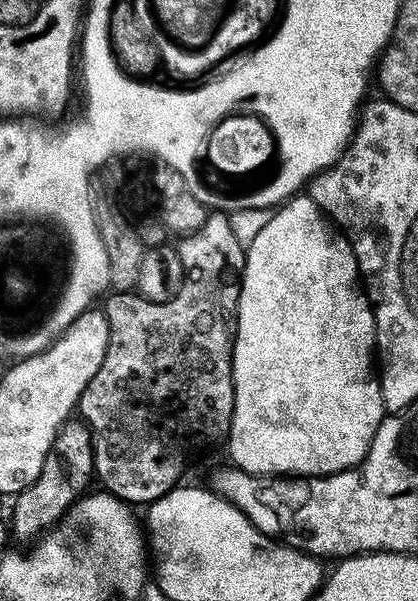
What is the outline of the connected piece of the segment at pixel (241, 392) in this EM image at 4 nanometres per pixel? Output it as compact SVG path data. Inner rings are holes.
M295 194L275 211L272 222L264 226L264 230L246 248L246 265L242 271L242 289L238 299L238 332L234 335L234 413L228 437L230 456L234 459L231 461L255 476L333 476L336 472L345 472L346 469L356 468L361 464L383 415L382 386L376 375L374 309L370 306L358 275L354 251L346 237L335 231L331 221L324 215L322 208L316 206L311 196Z

